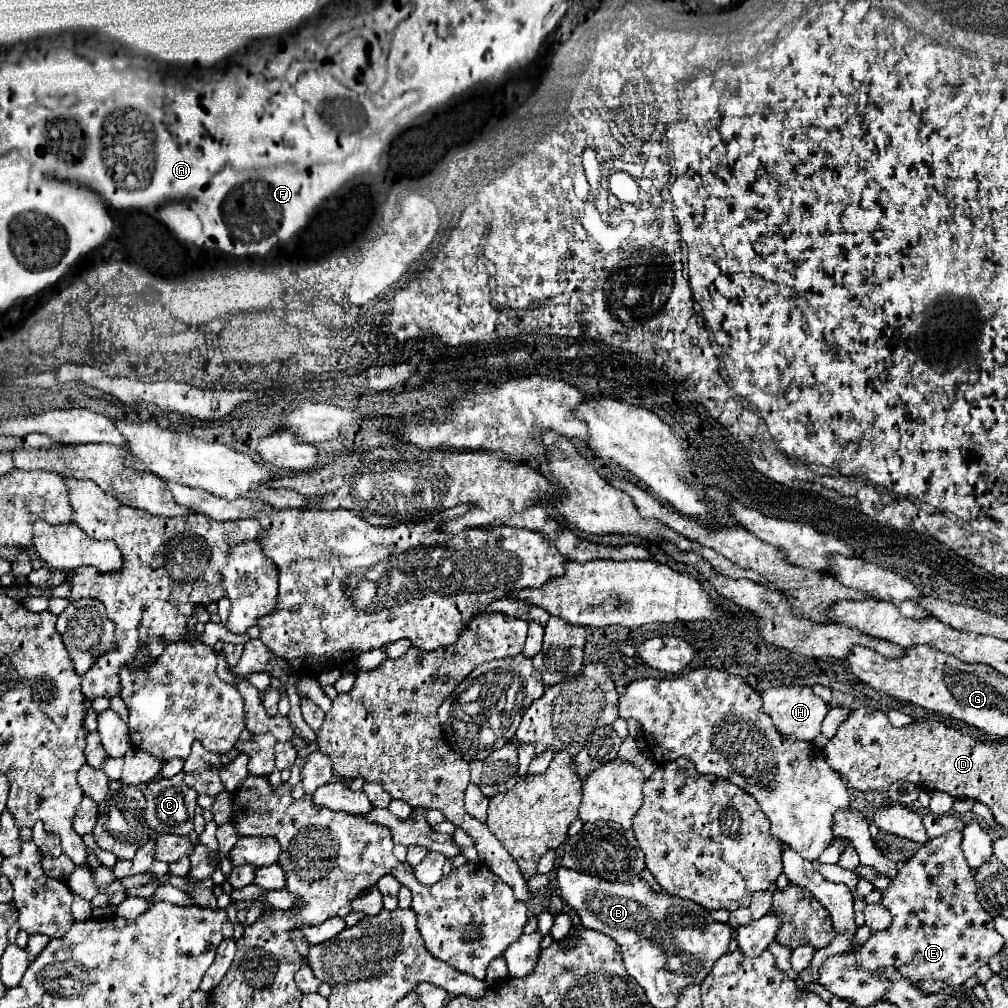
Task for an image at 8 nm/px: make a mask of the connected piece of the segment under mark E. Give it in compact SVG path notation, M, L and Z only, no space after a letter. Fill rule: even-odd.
M949 831L941 837L931 839L907 863L903 863L899 875L889 883L881 899L881 903L893 915L891 927L873 933L873 937L863 943L857 953L841 953L835 957L827 957L819 967L821 985L825 985L833 995L849 999L855 1005L869 1005L871 1001L883 999L881 989L885 989L881 981L873 981L873 973L885 967L897 967L901 969L901 973L905 973L905 977L921 985L923 991L937 993L939 989L945 989L949 985L963 985L969 977L977 973L979 967L987 965L989 957L1001 951L1005 941L993 927L993 917L981 907L975 897L975 877L973 869L963 857L961 839L961 831Z

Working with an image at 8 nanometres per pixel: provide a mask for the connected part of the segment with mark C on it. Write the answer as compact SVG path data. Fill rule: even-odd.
M177 773L175 777L155 777L143 791L147 807L147 823L157 833L169 833L169 835L189 835L193 831L193 809L197 793L195 789L189 789L183 783L183 773Z

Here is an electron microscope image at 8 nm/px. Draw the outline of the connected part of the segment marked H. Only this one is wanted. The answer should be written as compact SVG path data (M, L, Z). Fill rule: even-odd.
M779 685L779 687L769 687L761 691L763 699L763 709L773 717L773 723L781 729L785 735L795 735L801 741L813 741L819 735L821 721L825 719L829 705L813 693L811 687L803 685Z

